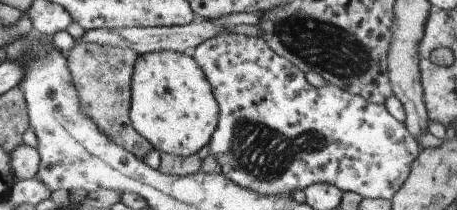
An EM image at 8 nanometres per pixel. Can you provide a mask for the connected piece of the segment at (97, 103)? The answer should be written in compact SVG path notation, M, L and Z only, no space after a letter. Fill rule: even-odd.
M96 43L75 45L67 54L67 69L71 73L71 83L76 86L81 111L113 143L142 160L154 148L145 137L135 131L130 120L130 83L134 65L140 55L124 47L109 47Z

